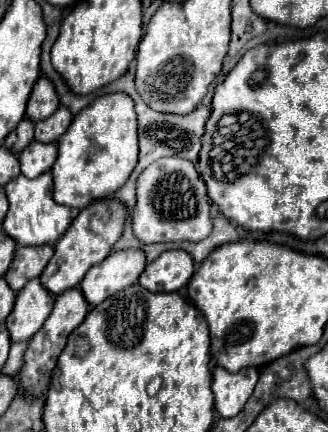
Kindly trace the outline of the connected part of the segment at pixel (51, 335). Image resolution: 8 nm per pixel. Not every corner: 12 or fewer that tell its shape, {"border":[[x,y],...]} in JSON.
{"border":[[78,288],[30,340],[18,376],[22,394],[42,398],[70,332],[88,314]]}

